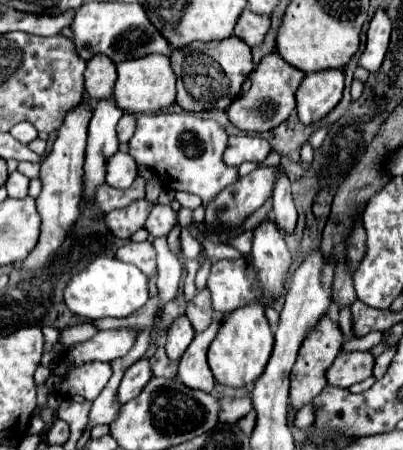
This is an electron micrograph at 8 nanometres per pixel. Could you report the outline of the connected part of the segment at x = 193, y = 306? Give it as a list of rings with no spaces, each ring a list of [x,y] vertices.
[[[206,289],[200,291],[200,293],[188,303],[188,307],[186,307],[186,317],[190,319],[190,323],[192,323],[192,327],[194,327],[196,333],[204,331],[204,329],[212,323],[214,311],[212,311],[212,307],[210,307],[210,299],[208,299],[208,291],[206,291]]]

